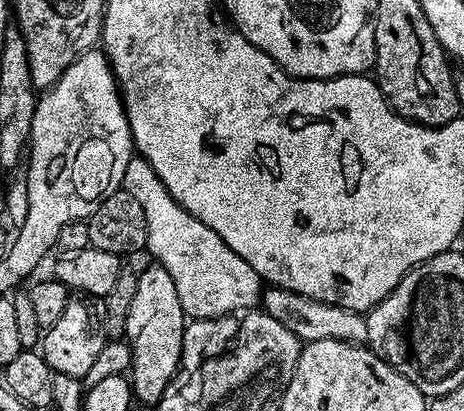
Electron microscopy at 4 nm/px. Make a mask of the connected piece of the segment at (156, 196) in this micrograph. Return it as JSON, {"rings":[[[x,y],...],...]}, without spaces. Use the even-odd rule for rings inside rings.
{"rings":[[[133,156],[129,160],[122,189],[134,196],[141,208],[145,208],[147,250],[155,257],[152,259],[173,276],[181,308],[188,319],[222,318],[260,305],[265,286],[259,274],[253,272],[253,268],[249,268],[249,264],[245,264],[245,260],[241,260],[241,256],[237,256],[221,236],[192,218],[181,204],[177,204],[177,200],[173,200],[173,196],[169,196],[165,184],[161,184],[157,172],[153,172],[146,158]]]}

